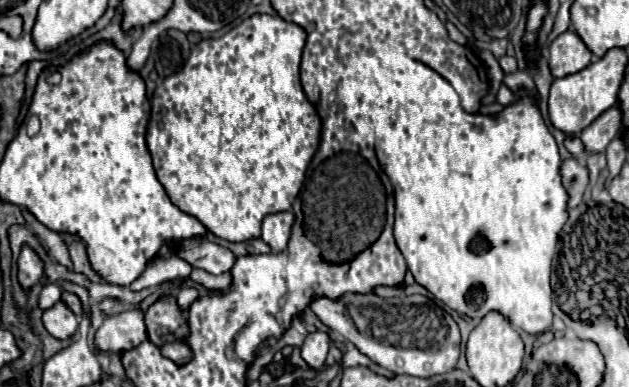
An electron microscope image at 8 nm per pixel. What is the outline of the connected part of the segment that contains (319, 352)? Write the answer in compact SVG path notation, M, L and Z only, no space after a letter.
M311 332L307 334L305 342L303 342L303 360L311 366L311 368L321 368L325 358L327 358L327 352L329 352L329 346L331 346L331 338L327 332Z

